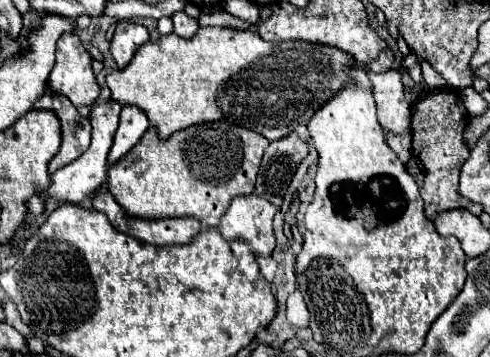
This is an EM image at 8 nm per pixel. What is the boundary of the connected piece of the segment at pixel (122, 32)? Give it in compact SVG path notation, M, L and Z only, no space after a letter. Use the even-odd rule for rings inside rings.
M120 19L116 23L116 31L114 31L114 37L110 41L110 53L112 53L114 61L118 63L118 67L124 69L132 61L138 47L142 43L146 43L148 39L150 39L150 33L144 25Z

